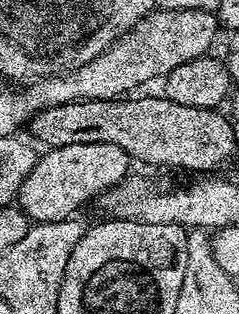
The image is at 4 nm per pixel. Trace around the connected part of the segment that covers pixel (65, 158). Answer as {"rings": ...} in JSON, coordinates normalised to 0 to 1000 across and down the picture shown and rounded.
{"rings":[[[293,455],[293,468],[243,468],[201,475],[155,497],[126,557],[92,583],[75,618],[75,650],[100,669],[121,707],[163,710],[176,704],[280,704],[368,637],[414,631],[448,602],[473,602],[515,564],[540,561],[544,506],[510,468],[477,468],[477,455]]]}

